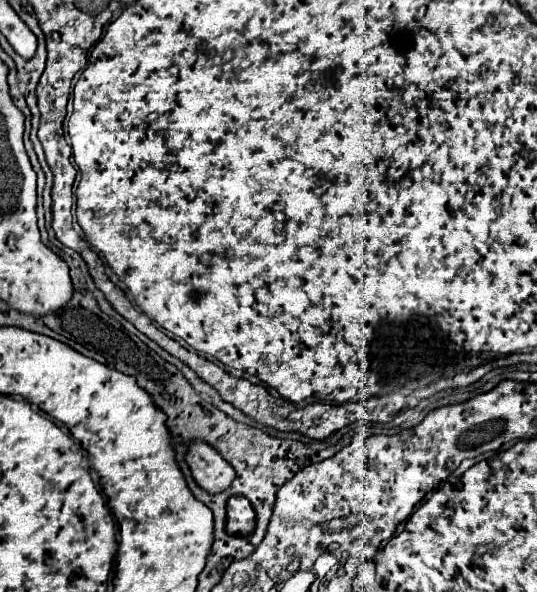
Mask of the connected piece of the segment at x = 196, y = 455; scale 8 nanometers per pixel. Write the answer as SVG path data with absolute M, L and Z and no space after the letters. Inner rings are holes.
M194 442L190 446L186 462L198 486L210 494L224 492L228 484L232 484L236 478L232 466L220 454L216 454L210 444L204 442Z

